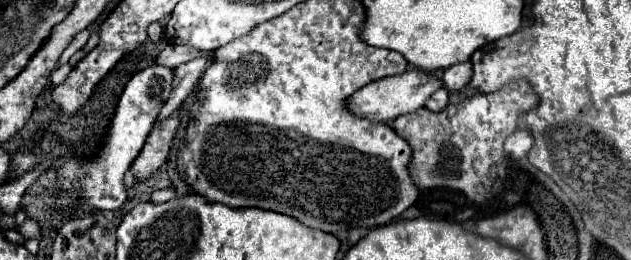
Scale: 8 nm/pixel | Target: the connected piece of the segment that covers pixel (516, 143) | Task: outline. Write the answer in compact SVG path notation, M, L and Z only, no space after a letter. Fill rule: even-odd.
M521 128L521 130L515 130L507 140L505 140L505 152L513 158L513 160L519 160L523 156L527 156L527 152L531 150L533 146L533 136L529 130Z

